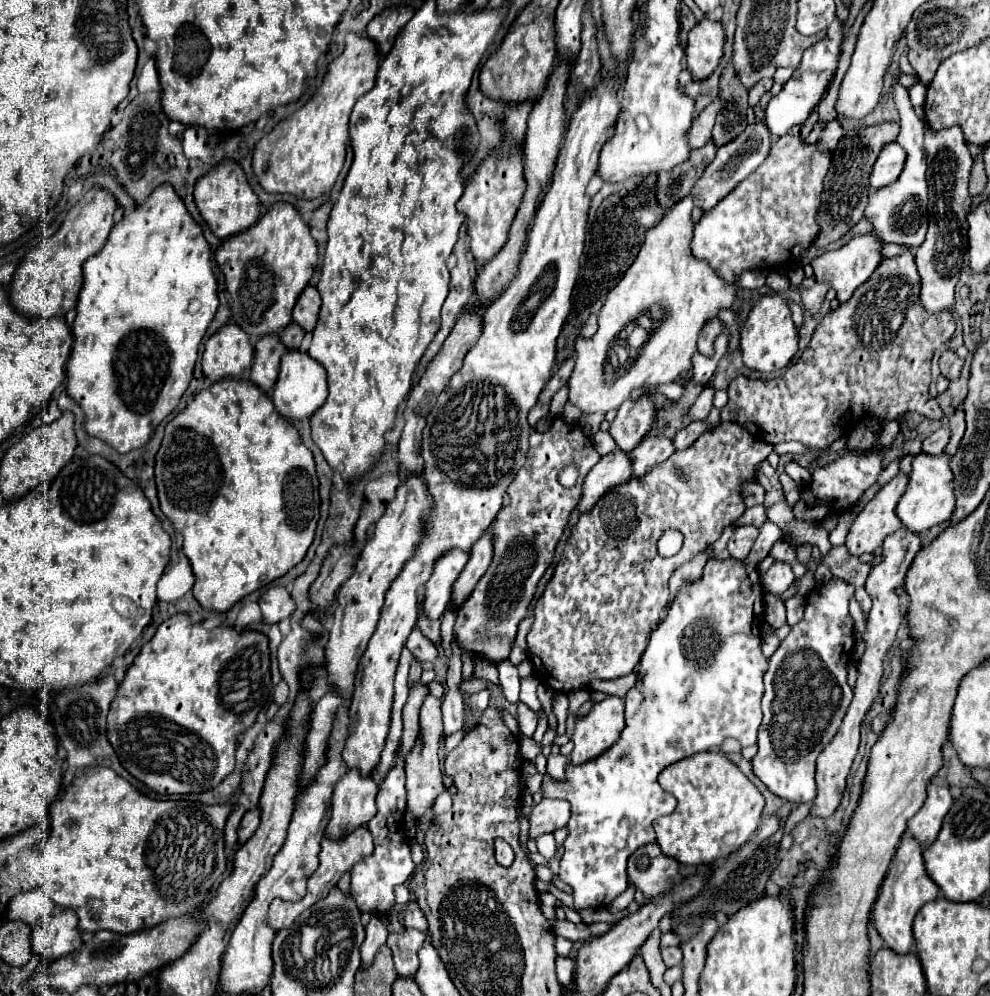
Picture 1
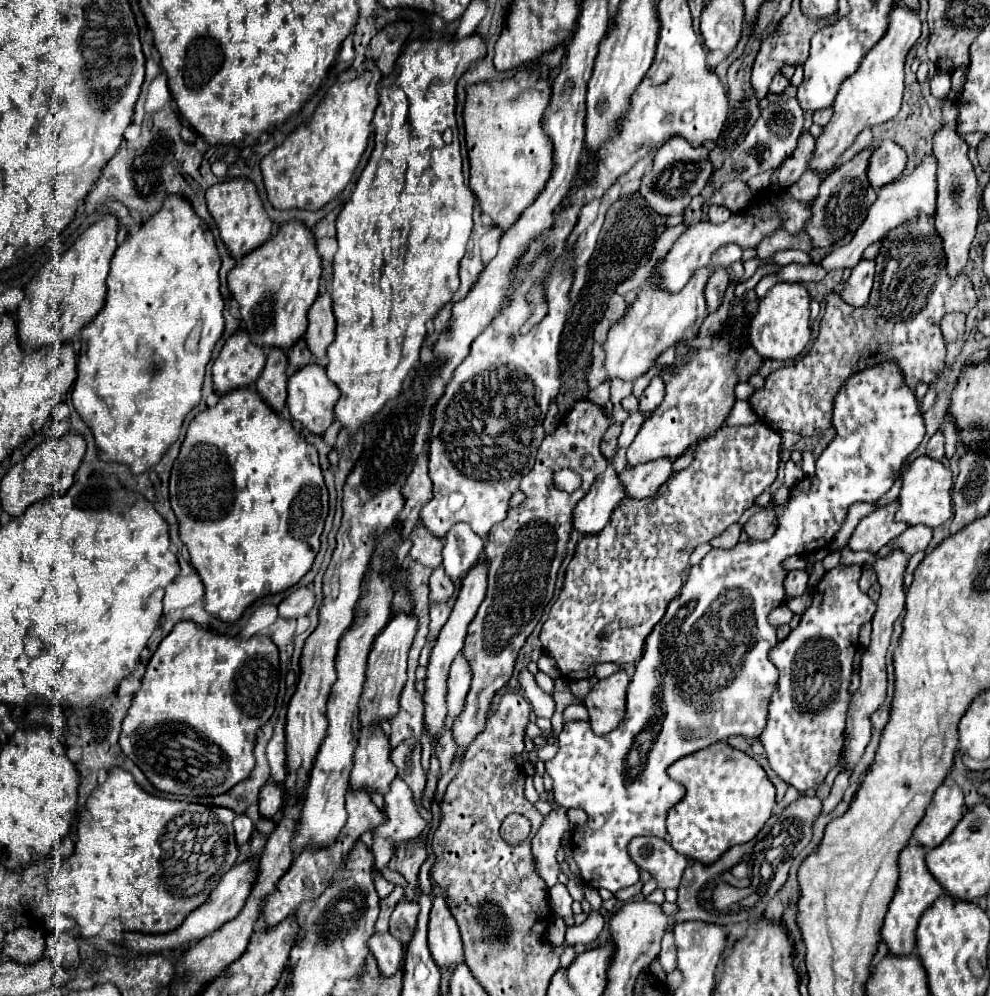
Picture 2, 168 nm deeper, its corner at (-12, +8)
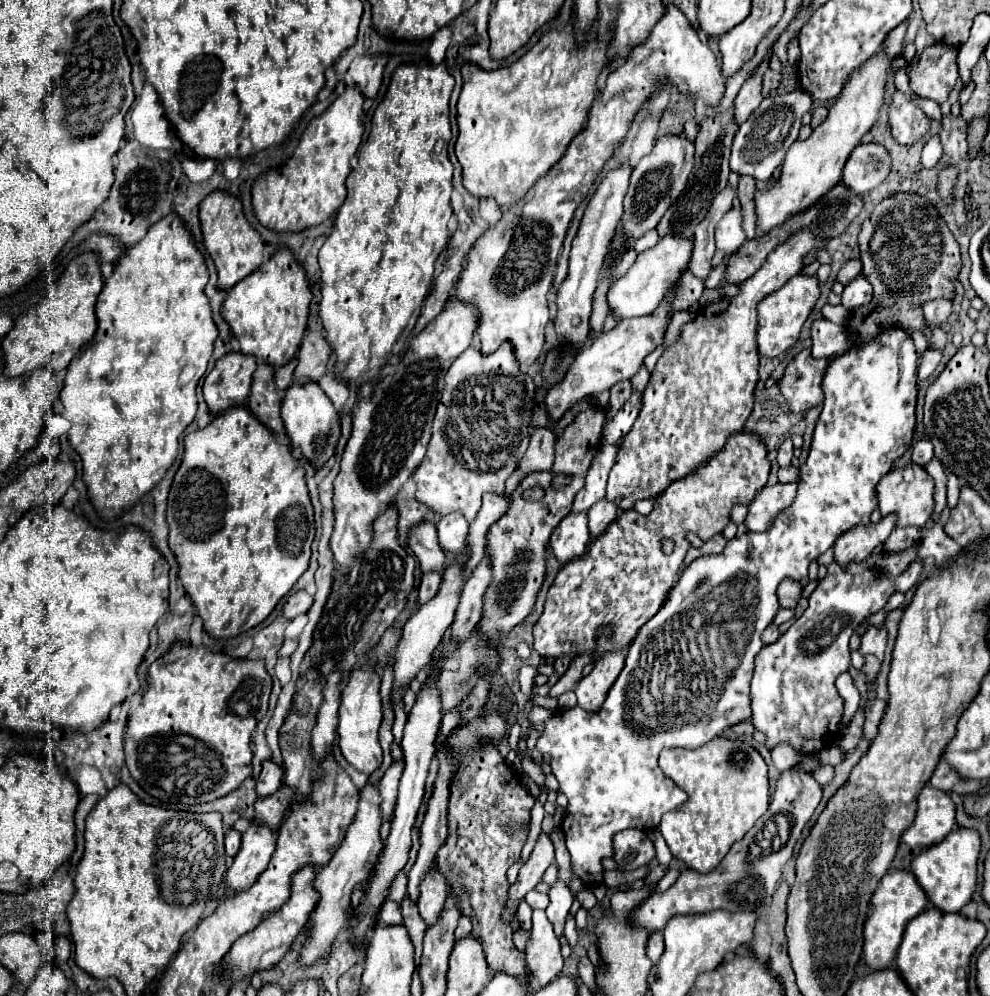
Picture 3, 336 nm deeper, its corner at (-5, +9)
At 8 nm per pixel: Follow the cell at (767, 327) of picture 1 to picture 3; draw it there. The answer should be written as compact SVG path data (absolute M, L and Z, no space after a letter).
M792 276L786 286L780 290L768 294L758 304L758 352L766 358L776 358L784 350L788 350L792 344L798 342L800 330L804 322L808 320L810 312L814 310L814 304L820 298L820 282L816 276Z

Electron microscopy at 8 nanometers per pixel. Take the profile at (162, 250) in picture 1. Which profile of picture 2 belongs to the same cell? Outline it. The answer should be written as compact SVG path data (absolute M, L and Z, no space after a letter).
M179 195L165 197L163 207L153 217L149 217L137 233L129 233L127 239L117 247L113 261L111 261L111 271L107 277L105 303L103 303L101 311L93 317L93 321L89 321L85 325L85 329L81 331L77 381L75 381L75 387L71 393L73 407L87 421L87 425L91 427L91 431L95 435L95 445L101 451L101 459L125 463L131 467L133 473L143 473L151 465L157 465L157 461L161 459L165 449L179 437L181 423L183 423L185 415L201 401L201 385L203 385L205 367L211 359L211 353L213 353L217 339L223 335L223 297L219 291L219 275L217 275L219 267L221 267L221 259L219 259L215 237L213 237L209 225L193 211L191 203Z

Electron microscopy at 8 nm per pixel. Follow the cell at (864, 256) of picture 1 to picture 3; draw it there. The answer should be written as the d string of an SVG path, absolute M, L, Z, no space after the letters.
M856 276L842 292L842 306L850 312L858 310L860 306L866 306L872 302L872 286L864 280L864 276Z

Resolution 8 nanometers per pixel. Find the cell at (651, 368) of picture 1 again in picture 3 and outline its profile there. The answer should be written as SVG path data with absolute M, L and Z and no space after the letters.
M730 208L726 216L716 226L716 246L726 252L734 252L734 246L746 242L746 232L742 228L742 210Z

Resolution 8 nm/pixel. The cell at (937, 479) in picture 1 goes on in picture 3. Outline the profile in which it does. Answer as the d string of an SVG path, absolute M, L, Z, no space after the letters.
M912 464L912 470L914 470L914 480L912 482L906 482L904 480L904 470L902 468L894 468L892 472L888 472L876 486L876 498L878 498L878 510L882 516L888 516L888 514L896 514L896 524L906 528L906 526L918 526L918 528L924 528L930 518L932 518L932 510L934 510L934 480L928 476L928 472L918 466L918 464Z

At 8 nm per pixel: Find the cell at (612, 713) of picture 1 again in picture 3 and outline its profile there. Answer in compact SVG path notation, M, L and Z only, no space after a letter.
M624 650L606 652L600 660L594 662L594 670L588 676L584 676L574 690L578 696L578 704L582 708L586 708L588 712L596 712L602 706L608 690L612 688L614 680L622 670L624 658L626 658Z

